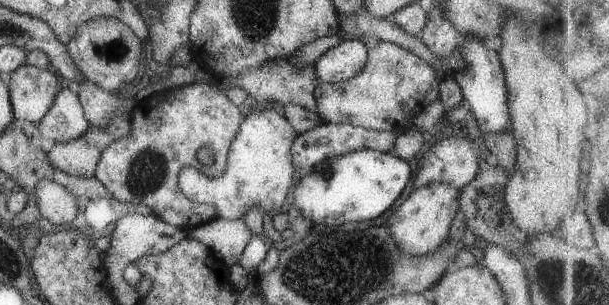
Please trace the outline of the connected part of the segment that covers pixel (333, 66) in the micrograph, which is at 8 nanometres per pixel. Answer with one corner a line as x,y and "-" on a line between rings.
343,39
327,49
313,63
313,68
320,82
336,83
362,71
366,60
367,48
360,39

